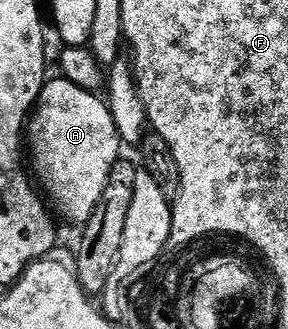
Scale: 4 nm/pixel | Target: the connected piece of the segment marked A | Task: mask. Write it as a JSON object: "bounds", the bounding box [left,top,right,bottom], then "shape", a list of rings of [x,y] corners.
{"bounds":[26,76,124,226],"shape":[[[61,76],[43,84],[31,113],[26,132],[28,160],[34,163],[33,175],[42,183],[41,191],[55,209],[59,208],[75,226],[86,223],[104,194],[112,166],[120,159],[124,141],[111,116],[109,105],[97,93],[88,92]]]}

